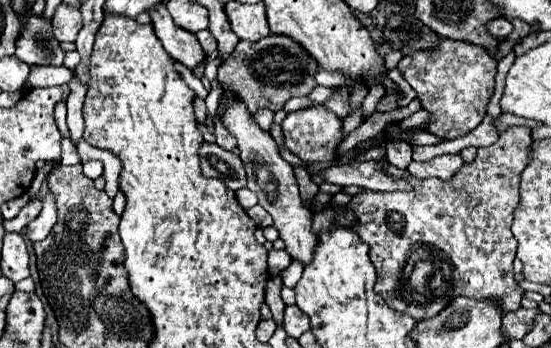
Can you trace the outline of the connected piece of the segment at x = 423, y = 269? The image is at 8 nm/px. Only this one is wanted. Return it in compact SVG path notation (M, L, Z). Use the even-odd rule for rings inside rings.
M509 127L501 133L499 141L491 147L479 149L473 163L465 163L451 181L415 179L405 175L415 191L403 193L375 193L363 191L355 195L349 207L357 215L357 227L351 227L361 235L365 243L371 245L371 263L377 269L375 291L381 293L385 303L411 315L415 321L437 315L449 301L457 295L467 295L471 299L499 299L503 313L517 311L521 307L523 289L513 277L515 259L515 239L511 233L513 209L519 199L521 173L529 165L531 137L529 127Z

